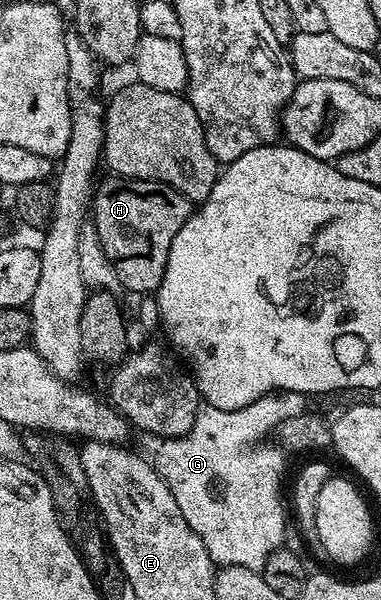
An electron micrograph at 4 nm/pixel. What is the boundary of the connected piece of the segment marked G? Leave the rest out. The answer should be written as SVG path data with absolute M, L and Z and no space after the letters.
M284 390L266 394L264 398L257 399L253 404L249 404L245 408L237 408L236 410L222 410L221 408L213 408L203 404L200 405L197 416L193 420L193 426L189 428L189 432L185 436L164 438L158 443L159 447L155 450L155 458L153 457L155 470L161 476L161 480L165 480L169 492L173 492L173 500L177 500L177 508L181 508L181 516L185 516L185 524L189 524L189 528L193 528L193 532L197 532L197 536L201 536L201 544L205 544L211 561L220 567L240 566L241 568L262 571L265 560L269 560L271 553L284 545L283 533L287 530L287 514L283 511L283 494L279 489L283 486L283 469L287 466L286 460L283 459L285 454L274 441L271 441L272 443L255 441L258 438L265 437L270 430L271 433L278 431L280 424L285 420L289 420L291 415L304 413L308 409L307 402L309 402L308 395Z

